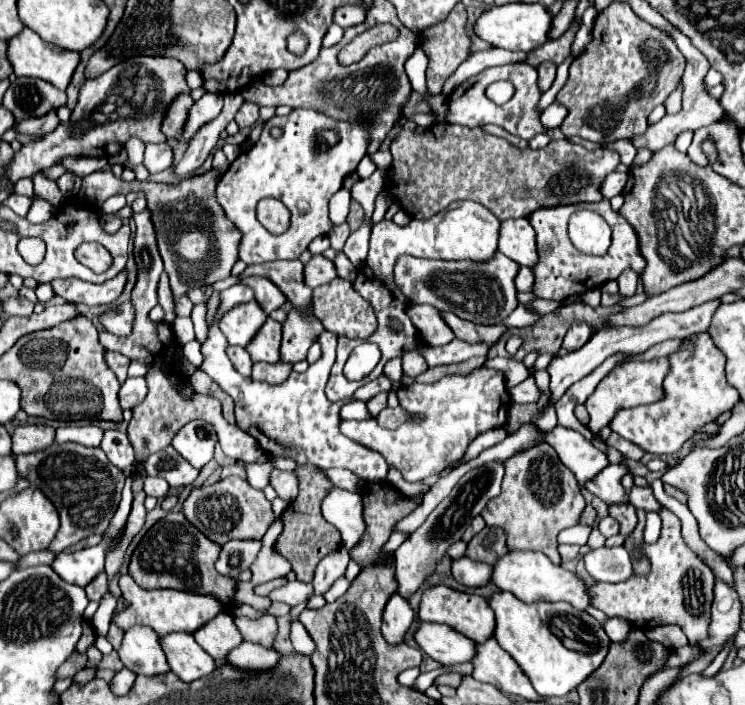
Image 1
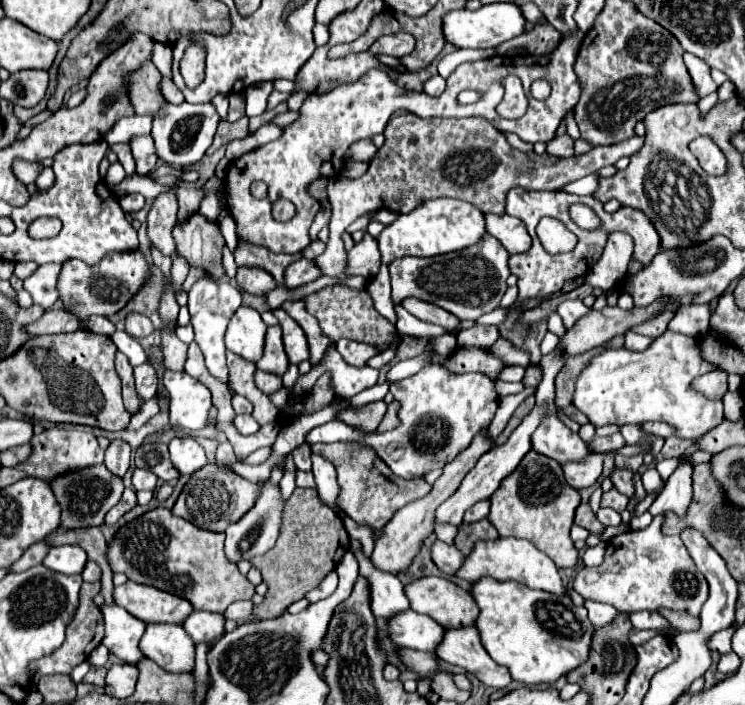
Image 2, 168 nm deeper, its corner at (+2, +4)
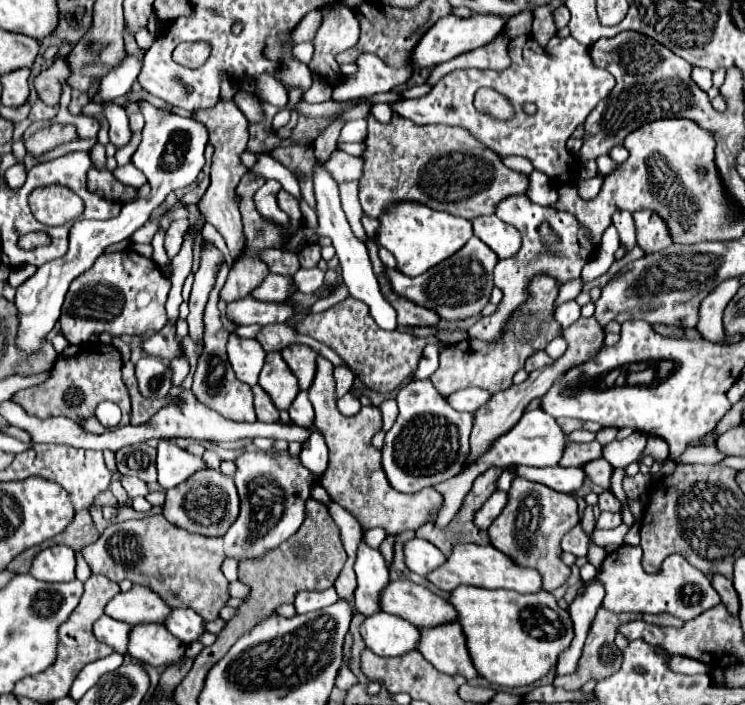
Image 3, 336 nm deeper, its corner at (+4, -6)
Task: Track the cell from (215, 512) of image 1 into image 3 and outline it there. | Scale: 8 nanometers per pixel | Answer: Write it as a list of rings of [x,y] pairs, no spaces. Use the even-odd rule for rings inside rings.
[[[213,468],[197,470],[195,474],[191,474],[191,478],[187,478],[187,482],[181,482],[179,486],[167,490],[167,500],[163,504],[163,516],[171,524],[201,536],[223,536],[235,522],[237,514],[239,514],[239,496],[233,478]]]

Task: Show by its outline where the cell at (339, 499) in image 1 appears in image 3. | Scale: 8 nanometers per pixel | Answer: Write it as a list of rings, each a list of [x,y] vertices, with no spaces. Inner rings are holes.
[[[313,430],[311,438],[303,442],[299,458],[303,466],[307,466],[315,474],[323,474],[327,470],[327,444],[323,442],[323,434],[319,434],[319,430]]]

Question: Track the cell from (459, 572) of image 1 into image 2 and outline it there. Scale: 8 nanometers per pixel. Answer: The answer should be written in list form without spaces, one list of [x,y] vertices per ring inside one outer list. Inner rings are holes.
[[[437,540],[437,542],[433,544],[431,554],[433,554],[433,562],[437,564],[437,568],[439,568],[441,572],[449,574],[449,576],[457,574],[457,570],[459,570],[461,564],[465,562],[465,556],[463,556],[461,552],[457,552],[457,548],[453,548],[453,546],[449,546],[449,544],[441,542],[441,540]]]

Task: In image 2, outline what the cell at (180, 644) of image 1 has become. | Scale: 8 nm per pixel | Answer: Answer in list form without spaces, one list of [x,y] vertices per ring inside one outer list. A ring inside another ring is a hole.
[[[149,624],[139,646],[165,672],[181,674],[195,670],[195,644],[185,628],[177,624]]]

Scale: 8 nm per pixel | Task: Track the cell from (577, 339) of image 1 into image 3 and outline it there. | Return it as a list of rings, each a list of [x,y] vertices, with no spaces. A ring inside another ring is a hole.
[[[569,300],[569,302],[563,302],[561,306],[557,306],[555,310],[555,318],[557,322],[561,324],[561,328],[569,328],[577,318],[579,318],[579,304],[575,300]]]

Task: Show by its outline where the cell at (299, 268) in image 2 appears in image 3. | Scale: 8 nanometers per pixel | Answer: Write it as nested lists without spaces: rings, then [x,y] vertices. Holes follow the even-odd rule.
[[[267,274],[267,278],[251,292],[255,300],[263,302],[285,302],[297,290],[293,278],[285,278],[279,274]]]

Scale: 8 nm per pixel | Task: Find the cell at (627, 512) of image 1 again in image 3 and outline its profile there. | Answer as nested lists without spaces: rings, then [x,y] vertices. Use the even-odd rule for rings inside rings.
[[[603,490],[599,494],[599,510],[609,510],[609,512],[619,512],[621,510],[621,502],[613,496],[611,490]]]

